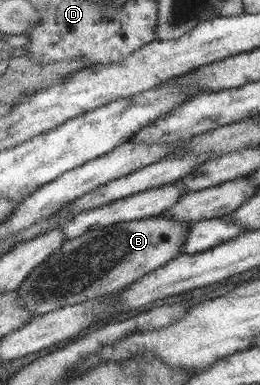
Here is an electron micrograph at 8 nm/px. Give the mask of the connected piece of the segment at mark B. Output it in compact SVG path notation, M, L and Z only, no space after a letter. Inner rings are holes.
M151 216L112 223L63 241L63 245L39 263L16 287L21 308L32 318L61 307L84 303L130 285L179 255L191 223L172 217Z

